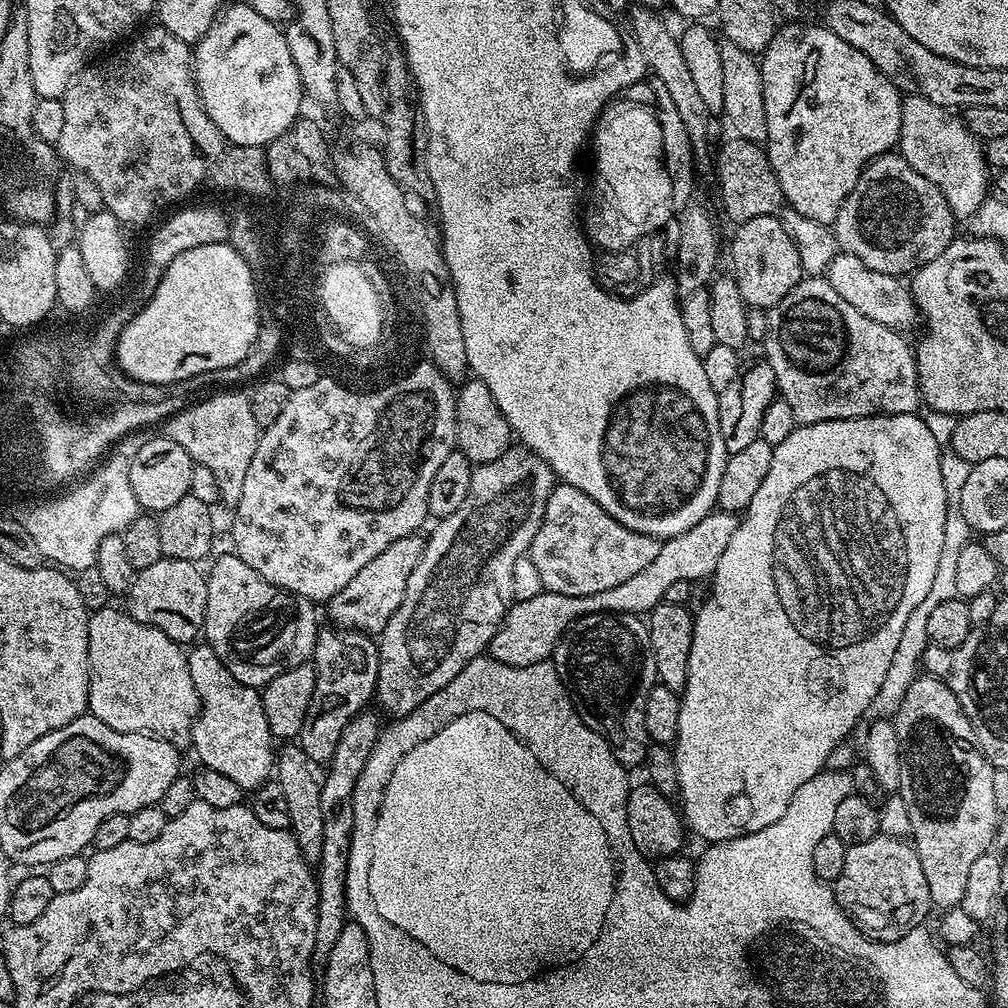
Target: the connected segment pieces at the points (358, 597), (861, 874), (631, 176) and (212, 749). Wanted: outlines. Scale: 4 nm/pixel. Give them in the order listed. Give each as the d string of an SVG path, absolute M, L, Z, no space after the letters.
M413 534L406 538L400 538L396 542L392 542L386 550L378 554L369 565L364 566L350 580L349 585L344 586L338 594L331 597L326 608L333 625L336 625L342 630L359 631L365 634L378 634L385 628L386 622L393 616L394 611L401 605L402 597L406 592L406 582L409 581L410 574L413 573L414 566L420 561L420 556L423 552L423 539L420 536Z
M883 834L870 838L870 842L858 842L848 845L846 862L842 866L842 874L834 881L836 901L841 910L852 919L853 924L863 936L872 940L897 940L910 930L921 927L925 923L928 911L934 905L930 898L930 886L926 886L926 874L922 874L922 862L918 858L915 847L907 839Z
M620 100L604 109L600 113L594 125L594 131L590 136L590 148L592 144L592 193L588 196L588 205L582 208L582 227L591 243L597 249L607 252L623 252L631 249L637 242L648 238L651 232L656 232L659 228L664 228L668 223L673 223L674 212L672 216L672 204L674 205L674 197L672 195L672 183L670 182L670 174L664 165L664 147L662 146L662 126L660 125L660 117L651 107L639 108L632 100Z
M207 646L193 647L187 653L190 678L194 678L200 710L192 724L190 748L196 751L199 763L210 770L226 774L245 790L261 788L274 772L274 737L266 722L262 695L246 686L226 670L226 666Z

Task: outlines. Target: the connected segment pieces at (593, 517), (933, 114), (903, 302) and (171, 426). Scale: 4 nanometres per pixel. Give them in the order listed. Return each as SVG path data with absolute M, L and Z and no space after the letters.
M563 482L553 487L546 502L542 526L534 534L530 555L542 577L544 591L567 596L602 594L602 590L614 590L633 574L646 570L658 555L661 541L646 534L638 534L622 522L610 518L590 494L582 494L578 486Z
M905 95L902 100L902 126L898 141L899 155L922 178L934 182L946 198L957 221L964 222L984 205L988 192L990 169L984 159L981 141L970 134L963 119L955 111L938 106L921 96Z
M837 251L834 262L830 262L826 279L830 286L834 286L834 291L846 298L854 310L859 310L861 314L866 314L866 318L874 318L874 322L882 322L882 326L905 330L904 328L917 327L918 309L916 301L912 298L912 289L899 276L890 274L878 274L878 270L870 270L859 258L854 258L854 254Z
M224 390L189 403L180 411L173 412L162 424L163 435L178 442L178 446L190 454L193 464L214 470L221 501L228 506L235 506L238 498L242 498L242 482L246 482L250 458L254 458L254 450L258 450L261 431L254 418L251 399L245 393L243 396L240 390Z

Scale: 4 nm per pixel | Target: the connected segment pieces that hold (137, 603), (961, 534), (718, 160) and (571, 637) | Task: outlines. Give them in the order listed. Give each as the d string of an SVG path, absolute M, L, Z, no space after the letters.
M163 558L154 565L137 571L132 577L130 590L126 593L128 615L154 630L162 630L166 638L181 646L191 645L191 640L195 636L199 637L204 631L208 589L205 573L196 568L199 567L190 560Z
M951 450L941 451L940 465L942 466L942 486L946 490L946 530L942 534L942 558L938 558L938 571L934 574L934 582L930 585L926 598L922 598L922 602L918 602L918 606L914 606L910 618L906 618L902 638L898 638L894 662L890 662L890 670L886 670L888 684L892 684L892 700L899 702L902 702L902 698L906 698L906 690L910 690L910 686L915 682L924 649L930 643L926 634L926 621L930 619L930 613L942 602L957 599L954 573L956 563L958 563L958 554L962 554L962 550L970 543L970 537L973 535L973 530L966 522L966 517L962 515L962 486L966 486L966 478L970 478L972 465L967 464L957 452Z
M733 135L714 156L714 173L720 183L720 204L724 212L739 226L750 222L750 218L774 216L785 203L778 178L768 161L768 153L763 147L738 135Z
M621 612L581 616L557 642L554 663L582 722L606 738L614 758L625 768L641 767L650 747L644 713L646 694L658 683L647 623L640 616Z

